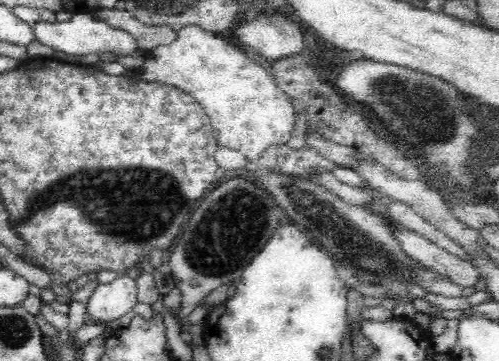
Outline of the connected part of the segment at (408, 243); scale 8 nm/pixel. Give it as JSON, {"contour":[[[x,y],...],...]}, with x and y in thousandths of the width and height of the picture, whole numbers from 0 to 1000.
{"contour":[[[806,634],[792,645],[808,695],[842,734],[890,762],[900,778],[916,781],[924,801],[944,801],[962,762],[954,740],[872,679],[830,640]]]}

